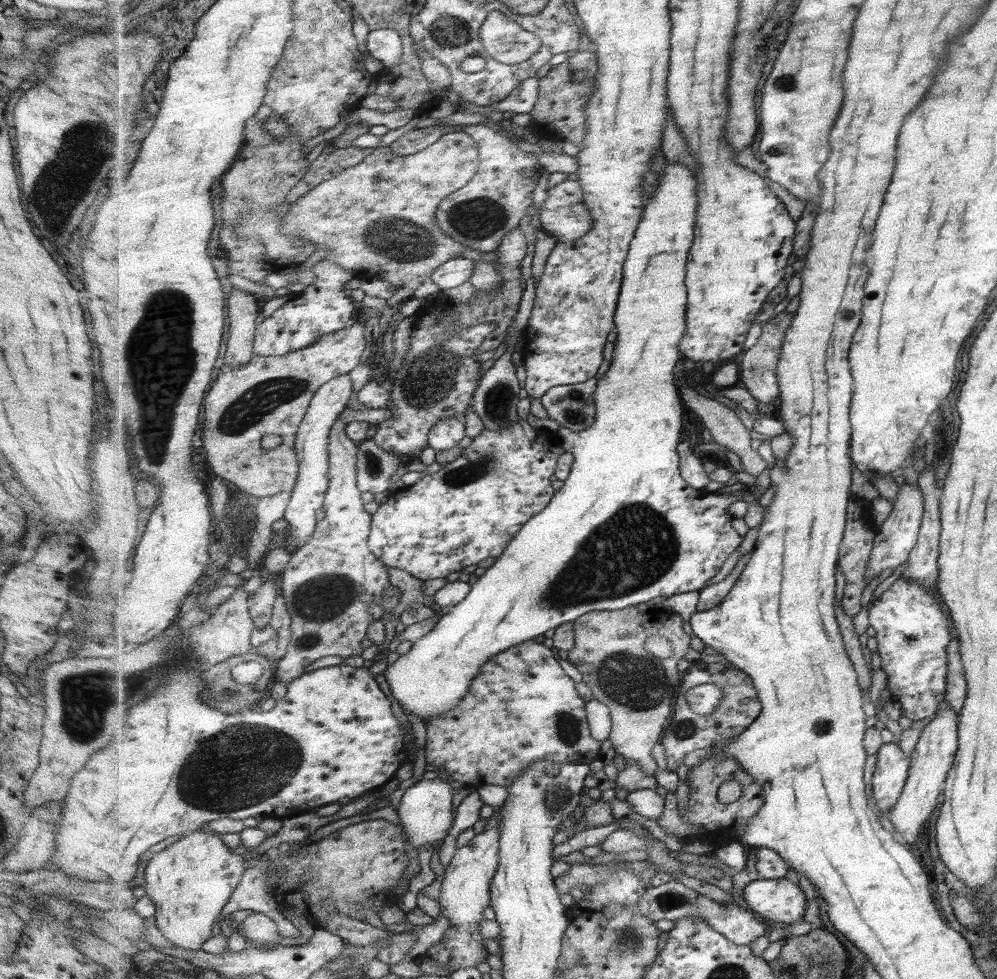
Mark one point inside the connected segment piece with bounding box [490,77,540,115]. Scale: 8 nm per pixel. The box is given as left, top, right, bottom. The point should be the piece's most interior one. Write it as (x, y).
(523, 100)

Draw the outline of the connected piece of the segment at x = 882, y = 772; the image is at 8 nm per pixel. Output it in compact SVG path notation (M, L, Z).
M885 743L876 754L877 770L872 780L873 798L879 803L883 819L898 804L911 768L911 757L899 743Z

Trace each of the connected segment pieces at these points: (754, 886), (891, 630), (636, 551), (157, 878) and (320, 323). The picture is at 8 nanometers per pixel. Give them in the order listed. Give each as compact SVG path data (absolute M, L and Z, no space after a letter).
M795 876L751 881L744 890L747 907L777 925L798 922L805 916L807 896Z
M901 576L879 598L872 602L868 609L868 620L871 628L876 631L877 651L881 656L881 668L887 674L886 690L891 694L891 700L899 702L902 714L913 721L935 717L943 703L947 690L947 672L949 672L949 654L947 646L953 640L951 625L954 624L950 611L937 596L929 594L917 582L911 582Z
M679 162L674 163L667 163L665 168L662 172L662 175L658 179L658 187L656 191L651 193L652 197L650 199L646 199L646 207L644 208L645 212L643 212L643 220L641 220L641 224L638 226L638 230L634 239L631 241L630 244L630 251L628 257L626 258L626 262L624 263L624 275L622 278L622 290L620 292L618 307L615 313L615 322L616 322L616 340L614 343L614 350L612 352L612 359L610 360L610 369L606 372L606 376L598 379L598 385L594 394L594 401L596 402L596 419L594 425L591 428L587 428L584 431L571 431L571 430L564 430L561 429L558 433L561 435L563 441L563 448L566 449L566 452L570 452L574 454L574 464L572 467L571 474L566 481L564 481L562 487L555 493L553 500L545 507L543 512L540 512L538 515L535 515L523 528L517 533L517 536L507 545L505 552L503 555L496 558L496 562L494 565L489 567L486 570L486 573L479 578L479 580L472 586L472 590L470 594L465 598L465 600L461 601L459 604L456 604L451 610L441 617L438 620L438 624L435 626L435 629L425 636L421 640L418 640L412 647L407 654L402 654L398 657L398 659L392 662L387 668L384 670L383 675L386 677L386 682L390 688L390 692L392 693L393 697L399 702L401 708L406 713L411 713L414 716L419 717L422 719L423 722L427 722L428 718L434 718L434 716L439 716L444 712L449 712L450 710L454 710L454 708L459 707L459 703L469 695L469 688L471 688L471 683L474 682L476 678L478 678L479 673L482 671L482 666L486 666L488 662L496 654L501 654L506 650L509 650L512 646L517 646L523 642L527 642L529 640L533 640L533 638L537 638L537 636L544 635L545 632L549 632L549 630L553 629L556 631L559 629L563 624L567 623L574 623L578 619L581 619L584 615L587 615L588 612L591 611L606 611L606 610L623 610L623 608L629 608L637 606L637 604L643 604L643 602L649 602L649 600L653 600L653 598L657 598L657 596L664 596L666 598L673 597L677 594L683 594L683 592L696 592L703 589L703 586L709 582L709 579L713 578L716 574L719 574L719 569L723 564L725 564L725 560L741 546L741 542L743 542L743 536L731 526L731 522L733 522L733 516L729 514L729 508L731 508L731 504L735 504L737 500L744 500L744 496L746 493L752 493L751 490L743 487L738 487L737 493L734 495L722 495L716 493L705 493L702 489L695 488L691 486L686 480L685 477L682 475L682 470L680 469L682 460L680 452L677 452L677 446L681 444L681 438L683 438L683 430L685 430L685 406L683 406L684 400L681 400L681 393L680 388L677 388L678 384L675 384L675 380L677 380L675 366L677 366L677 362L679 362L679 358L682 358L682 350L681 346L679 346L679 342L681 342L681 338L683 338L683 334L685 334L685 330L687 330L687 316L685 316L685 312L687 312L687 285L686 285L686 274L687 274L687 263L689 262L690 250L692 249L694 240L695 240L695 227L698 221L698 178L694 174L694 170L685 166L685 164L680 164Z
M197 830L158 852L149 861L142 892L149 895L157 905L154 921L174 946L192 951L201 950L204 943L213 936L215 922L222 917L223 909L230 902L243 873L248 869L244 855L233 854L232 850L223 844L219 836Z
M323 259L312 266L313 283L299 291L258 326L254 342L257 355L285 356L315 344L322 336L340 331L358 318L359 306L351 299L344 284L354 277L351 271Z

